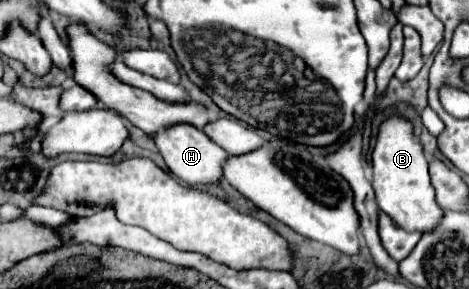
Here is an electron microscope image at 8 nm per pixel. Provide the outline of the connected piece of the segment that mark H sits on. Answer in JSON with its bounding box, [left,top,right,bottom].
[152,122,228,184]

